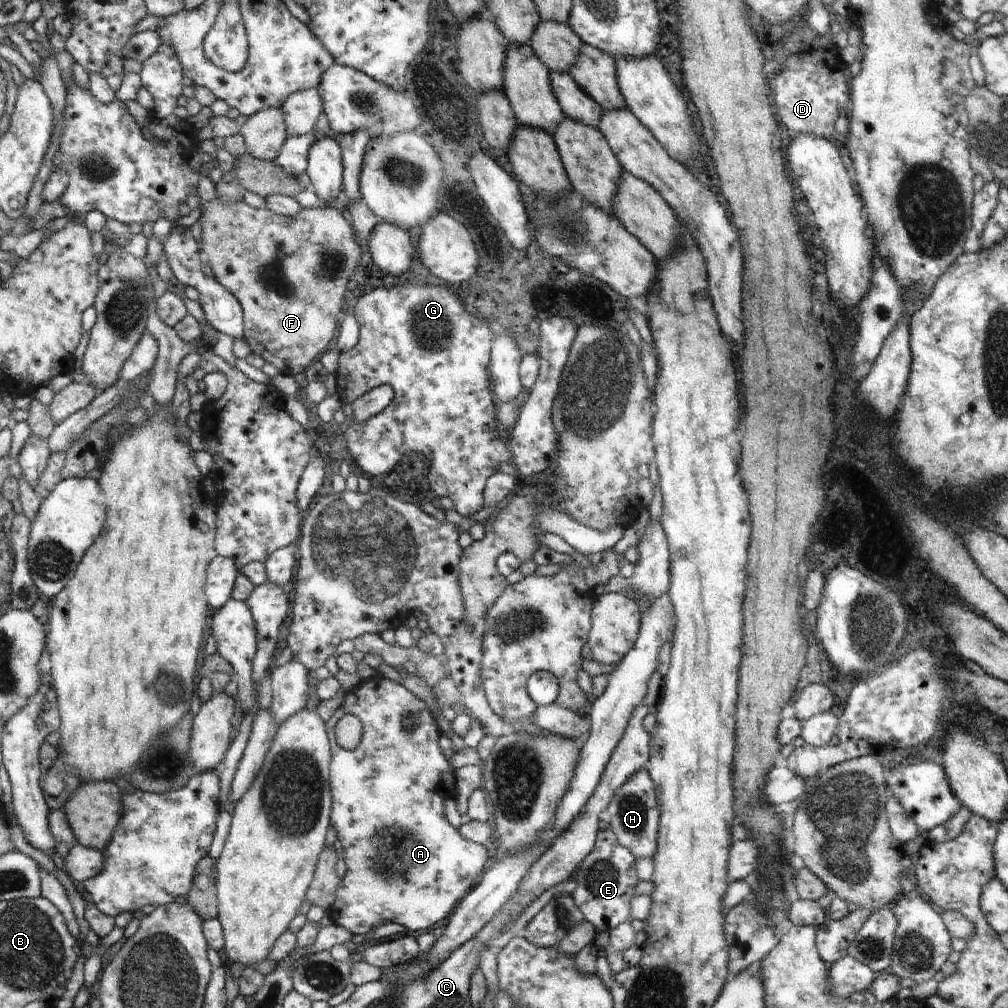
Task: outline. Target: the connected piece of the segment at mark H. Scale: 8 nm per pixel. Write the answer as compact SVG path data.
M638 770L638 772L634 772L620 788L618 788L618 792L616 795L613 795L610 798L610 803L607 808L605 808L604 818L612 828L612 832L616 835L619 843L622 843L637 859L638 857L652 857L657 849L657 833L658 833L658 825L659 825L659 816L660 812L658 812L658 802L657 795L655 792L654 784L652 784L652 780L650 780L650 776L648 776L647 770Z

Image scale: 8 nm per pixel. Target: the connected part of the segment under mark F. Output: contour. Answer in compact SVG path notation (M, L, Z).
M214 198L212 202L204 201L204 204L198 208L200 210L200 228L202 228L202 248L200 253L203 255L203 260L212 269L212 278L215 279L221 286L224 286L228 292L234 294L234 298L238 300L243 311L243 326L244 326L244 342L248 344L252 352L264 356L266 363L274 365L280 373L284 375L294 376L302 371L305 371L309 365L313 365L320 357L333 346L334 339L339 328L340 316L343 313L343 304L345 302L345 292L350 280L350 275L356 267L368 260L359 248L356 242L357 236L343 216L343 210L340 205L326 205L320 208L303 208L290 218L278 216L267 209L256 209L248 206L246 202L234 202L234 204L224 204L220 198Z

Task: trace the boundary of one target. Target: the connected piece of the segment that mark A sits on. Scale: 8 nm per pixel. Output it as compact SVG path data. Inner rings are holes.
M378 672L374 677L363 680L357 687L347 692L344 695L344 703L342 703L338 710L334 710L334 714L325 721L325 724L330 744L329 780L332 804L330 824L332 824L336 830L336 836L342 843L344 862L347 868L346 876L340 880L340 885L336 890L336 902L332 908L328 910L329 918L335 925L342 926L349 932L352 932L352 935L367 933L373 926L378 926L378 924L382 925L382 922L400 924L406 927L410 933L417 930L434 930L432 926L444 920L448 914L451 914L458 905L458 902L472 890L470 889L472 885L473 887L476 886L475 882L478 882L478 876L483 874L484 866L486 866L486 861L489 859L485 846L462 838L446 819L444 800L455 799L456 796L458 796L457 785L455 784L456 770L452 768L452 764L450 764L450 762L444 758L444 754L442 754L440 744L438 743L442 734L437 727L435 718L425 702L408 692L397 677L393 676L390 672ZM346 714L356 715L357 718L360 718L363 725L362 740L360 744L358 744L358 748L352 751L346 751L344 748L340 748L335 738L336 724L338 720ZM404 714L414 715L414 718L412 718L414 724L412 724L410 728L406 728L406 726L402 724L402 716Z

